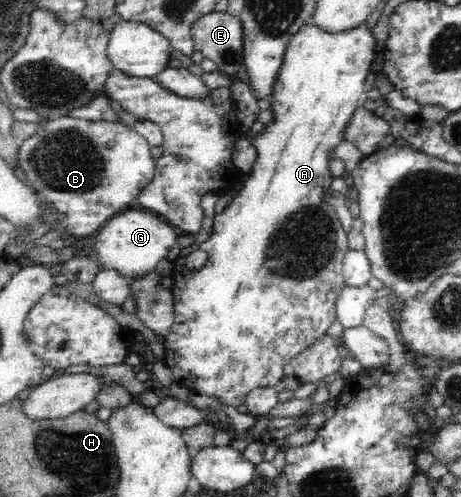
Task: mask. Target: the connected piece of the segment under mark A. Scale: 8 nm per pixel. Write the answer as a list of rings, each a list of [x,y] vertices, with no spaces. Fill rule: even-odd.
[[[309,22],[309,24],[301,26],[291,37],[284,54],[283,64],[279,74],[277,74],[277,80],[273,84],[273,92],[270,95],[272,102],[269,111],[273,113],[273,118],[271,118],[271,122],[267,122],[267,125],[259,134],[248,133],[249,139],[257,147],[257,160],[248,172],[248,179],[244,182],[243,188],[234,194],[232,201],[224,211],[216,214],[211,220],[213,234],[211,234],[209,240],[187,246],[173,262],[173,265],[175,265],[175,286],[171,286],[171,289],[174,295],[175,324],[170,326],[167,340],[164,340],[165,352],[162,360],[167,362],[175,383],[187,387],[191,392],[217,398],[223,404],[237,409],[239,405],[244,404],[246,395],[251,390],[259,387],[273,387],[278,381],[281,381],[284,378],[283,366],[295,359],[297,354],[301,354],[303,350],[313,346],[318,338],[326,334],[327,328],[336,321],[335,302],[341,290],[344,290],[347,286],[343,273],[343,262],[350,249],[348,236],[341,225],[339,216],[333,206],[326,202],[327,189],[334,179],[329,171],[329,161],[331,160],[329,154],[341,140],[344,140],[343,131],[346,124],[351,120],[355,110],[361,106],[366,92],[365,80],[369,78],[368,74],[376,57],[375,53],[375,36],[373,36],[372,28],[367,26],[365,22],[350,29],[337,30],[334,33]],[[198,249],[207,252],[209,255],[207,263],[197,272],[189,272],[187,268],[183,268],[183,272],[177,272],[177,264],[183,264],[181,258],[187,258]]]

